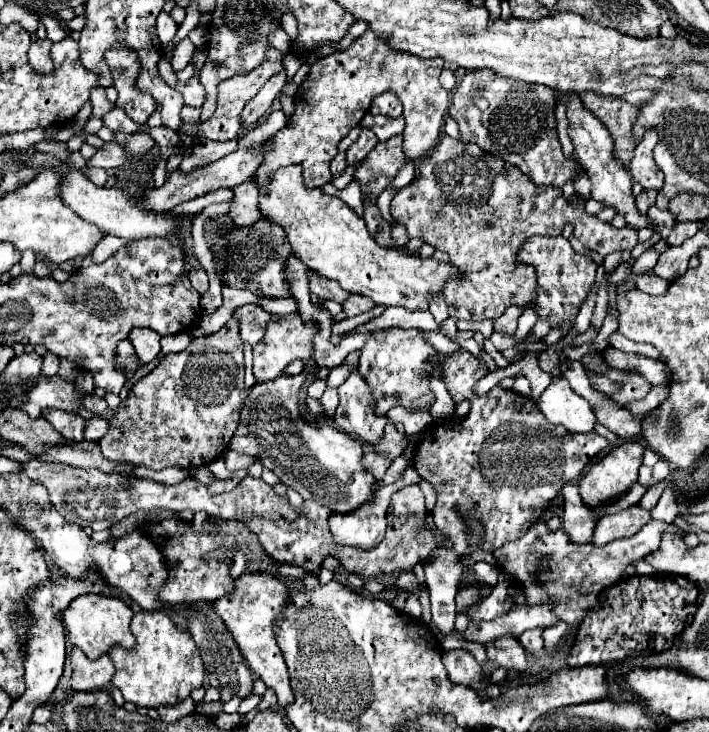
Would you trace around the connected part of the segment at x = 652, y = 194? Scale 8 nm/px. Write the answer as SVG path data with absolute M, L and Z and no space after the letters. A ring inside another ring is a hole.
M654 189L642 191L642 193L636 197L636 209L638 209L640 213L646 213L654 203L656 203L656 191L654 191Z

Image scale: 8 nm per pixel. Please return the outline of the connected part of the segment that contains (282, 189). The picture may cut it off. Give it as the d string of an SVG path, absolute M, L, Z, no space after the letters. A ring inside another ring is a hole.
M300 165L282 167L272 175L270 185L260 187L260 211L270 221L282 225L286 229L286 239L292 245L292 251L298 259L302 259L312 271L320 273L326 279L334 279L340 283L342 289L358 295L372 297L378 305L402 305L406 309L428 309L428 299L432 293L442 291L442 285L450 277L460 277L460 271L448 263L438 263L434 259L422 259L418 255L402 253L400 249L384 249L380 247L374 237L370 237L366 223L360 215L356 215L342 199L328 197L320 189L306 189L302 181L302 169Z

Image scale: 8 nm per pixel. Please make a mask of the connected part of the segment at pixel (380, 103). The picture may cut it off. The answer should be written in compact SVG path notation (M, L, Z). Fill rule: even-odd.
M382 93L372 101L370 113L372 115L386 115L390 119L398 119L402 115L402 105L394 93Z

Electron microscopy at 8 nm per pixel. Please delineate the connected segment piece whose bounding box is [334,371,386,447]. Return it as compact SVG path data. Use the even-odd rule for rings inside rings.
M354 371L340 387L338 387L340 405L334 413L334 427L338 427L342 433L356 437L370 447L378 445L384 435L384 423L386 417L374 415L370 407L370 391L364 379Z

